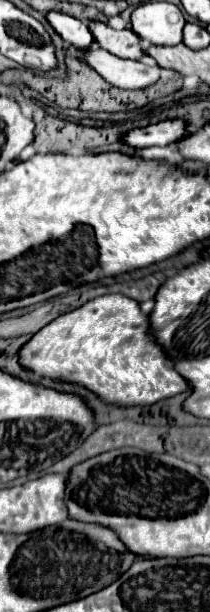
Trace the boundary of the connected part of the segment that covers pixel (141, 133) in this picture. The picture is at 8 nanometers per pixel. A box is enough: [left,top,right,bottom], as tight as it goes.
[123,118,189,148]

